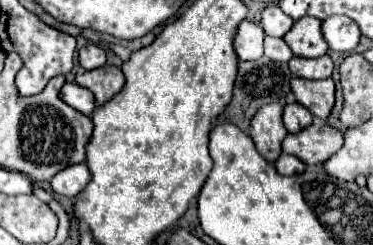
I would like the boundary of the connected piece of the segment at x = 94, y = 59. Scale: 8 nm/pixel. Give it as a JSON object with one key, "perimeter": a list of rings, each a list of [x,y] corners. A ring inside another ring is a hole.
{"perimeter":[[[89,44],[85,48],[79,50],[79,64],[85,68],[85,70],[95,70],[95,68],[101,68],[105,64],[105,50],[95,46],[95,44]]]}

